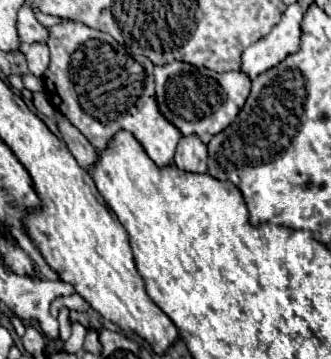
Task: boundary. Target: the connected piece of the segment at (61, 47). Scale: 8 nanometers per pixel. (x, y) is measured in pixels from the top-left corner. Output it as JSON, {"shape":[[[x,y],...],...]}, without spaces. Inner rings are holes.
{"shape":[[[64,19],[64,23],[50,27],[50,39],[48,39],[48,49],[50,49],[50,67],[44,73],[44,87],[50,103],[64,115],[88,141],[98,149],[104,151],[112,137],[118,131],[130,131],[136,141],[144,147],[148,157],[162,169],[172,165],[172,157],[176,151],[176,145],[182,137],[182,133],[168,123],[162,113],[158,111],[156,97],[154,97],[154,77],[152,77],[152,61],[148,61],[144,55],[134,55],[130,53],[124,45],[116,43],[108,33],[90,29],[82,23]]]}

